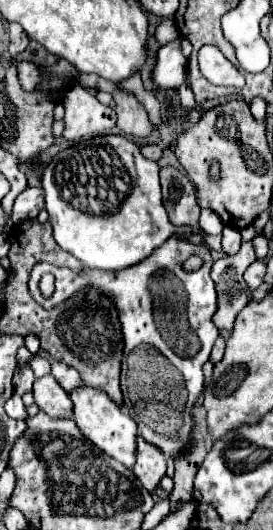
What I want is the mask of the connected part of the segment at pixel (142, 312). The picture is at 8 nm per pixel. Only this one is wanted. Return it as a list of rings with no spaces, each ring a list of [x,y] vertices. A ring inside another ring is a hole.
[[[172,236],[158,250],[154,250],[152,256],[128,270],[82,270],[82,274],[72,274],[68,268],[38,264],[34,266],[28,282],[32,298],[44,308],[64,302],[64,298],[70,298],[76,290],[80,290],[80,286],[84,286],[84,282],[92,282],[92,286],[96,286],[96,290],[104,290],[104,294],[112,294],[112,300],[120,310],[120,324],[126,342],[124,356],[128,360],[128,374],[122,374],[120,378],[124,406],[138,424],[140,436],[172,460],[180,458],[190,448],[190,436],[194,430],[192,408],[204,390],[202,366],[210,358],[210,350],[218,338],[218,328],[212,322],[216,312],[216,286],[210,278],[212,262],[214,260],[206,246],[194,246]],[[194,254],[198,254],[204,264],[196,272],[186,272],[182,264]],[[46,272],[56,278],[56,290],[48,298],[42,296],[38,286],[42,274]],[[154,296],[162,296],[160,310],[166,310],[160,312],[160,326],[154,316],[154,310],[158,308],[158,300],[154,300]]]

